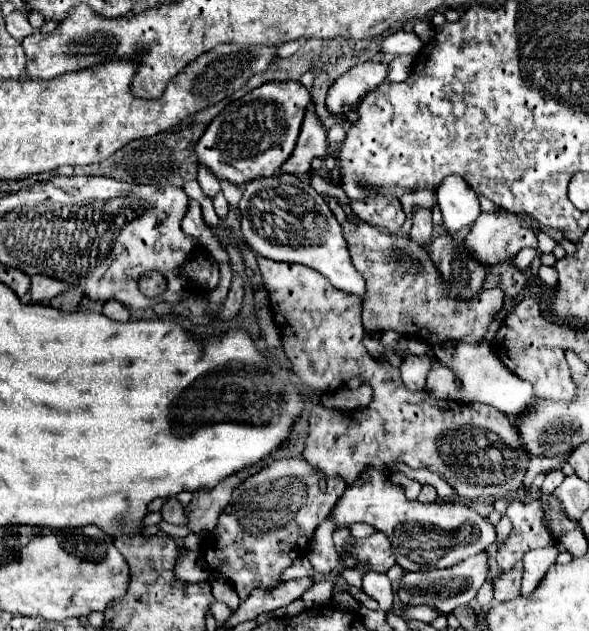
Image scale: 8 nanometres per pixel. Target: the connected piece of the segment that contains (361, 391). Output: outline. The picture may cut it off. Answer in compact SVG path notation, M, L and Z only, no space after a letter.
M361 385L355 391L345 391L345 393L337 393L335 397L325 395L321 401L323 405L327 405L329 409L341 409L341 411L351 411L351 409L363 409L371 403L373 399L373 389L369 385Z

